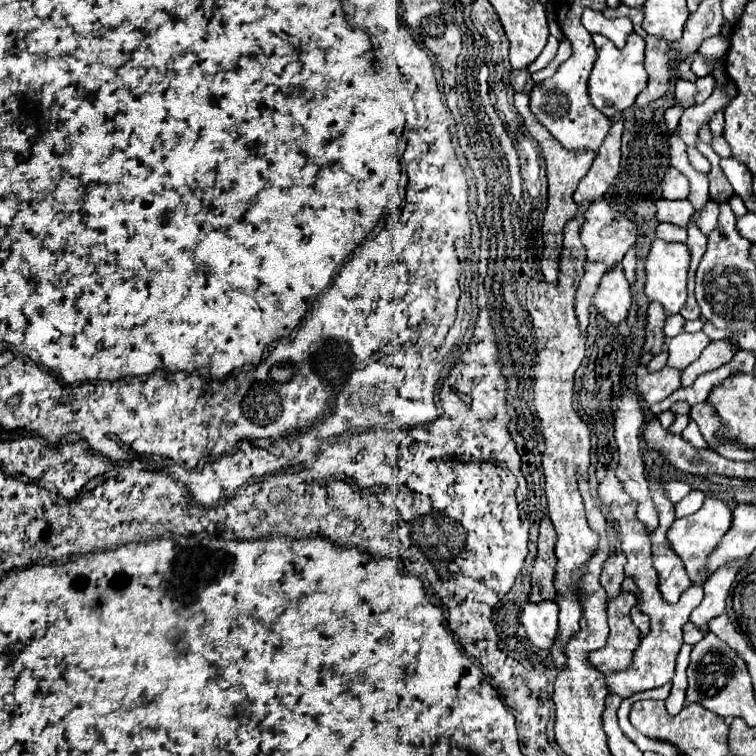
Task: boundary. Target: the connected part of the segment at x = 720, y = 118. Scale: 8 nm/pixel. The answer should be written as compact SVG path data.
M718 109L712 117L710 117L710 129L712 129L712 135L722 135L722 129L724 129L724 109Z

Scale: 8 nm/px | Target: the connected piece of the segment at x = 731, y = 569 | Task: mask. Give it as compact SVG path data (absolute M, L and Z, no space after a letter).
M740 563L736 565L724 565L720 567L714 575L708 577L708 581L702 585L704 587L704 599L702 603L692 611L690 615L690 623L696 625L700 631L708 631L708 623L724 613L726 607L726 597L736 581Z

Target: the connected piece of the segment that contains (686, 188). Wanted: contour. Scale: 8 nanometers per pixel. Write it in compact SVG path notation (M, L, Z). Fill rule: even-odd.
M670 167L662 179L662 197L664 199L686 199L690 193L690 183L688 179Z

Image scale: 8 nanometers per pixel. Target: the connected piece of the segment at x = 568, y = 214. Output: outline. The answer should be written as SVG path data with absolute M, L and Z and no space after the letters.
M514 93L514 107L518 109L518 113L524 119L526 129L530 131L530 135L540 143L544 159L546 159L546 177L548 177L548 207L544 213L544 223L542 223L542 239L544 239L544 251L540 257L540 269L542 275L548 283L556 283L558 281L558 259L560 259L560 247L562 247L562 229L564 225L574 217L576 213L576 203L572 199L578 181L588 173L588 169L592 167L594 161L594 151L568 151L564 149L560 143L556 143L556 139L552 137L552 133L542 127L536 117L532 115L529 107L529 97L526 93Z

